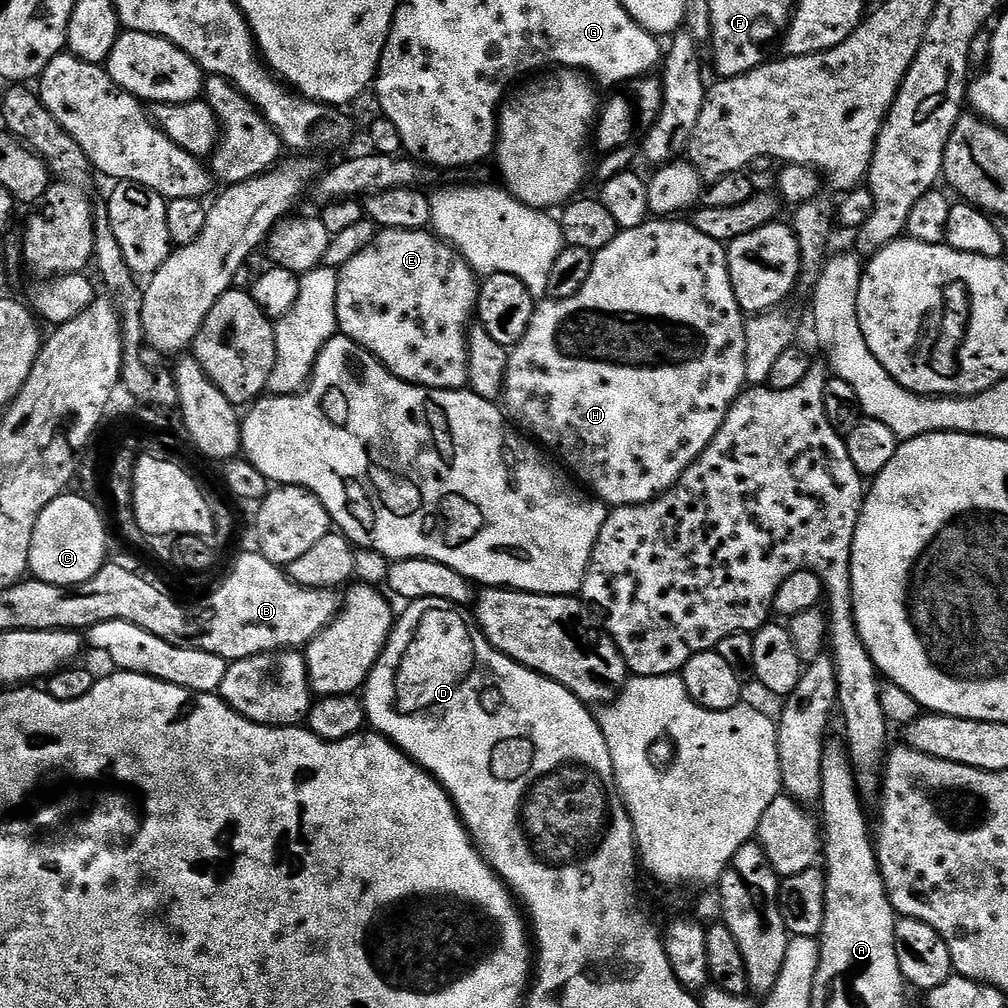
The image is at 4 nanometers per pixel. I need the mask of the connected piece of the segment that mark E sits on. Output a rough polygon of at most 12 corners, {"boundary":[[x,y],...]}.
{"boundary":[[385,227],[338,270],[336,323],[398,378],[469,383],[473,272]]}

